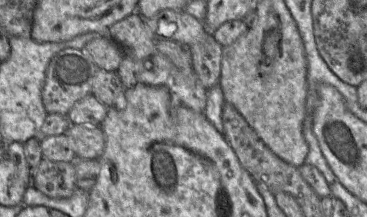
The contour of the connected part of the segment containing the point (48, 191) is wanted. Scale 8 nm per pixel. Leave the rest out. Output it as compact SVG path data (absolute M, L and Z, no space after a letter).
M42 158L30 185L50 198L69 198L78 188L75 166L73 162Z

